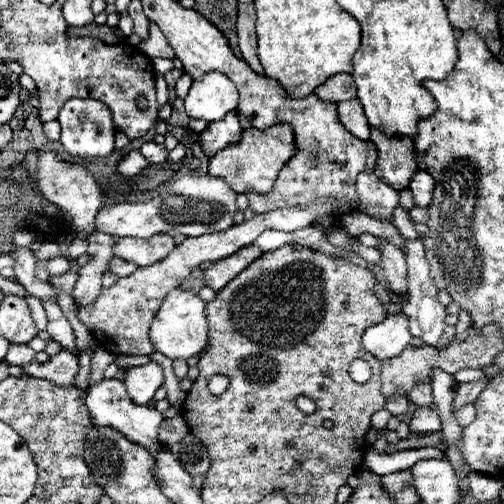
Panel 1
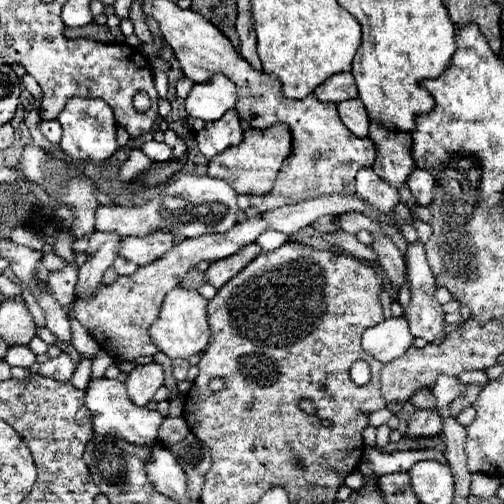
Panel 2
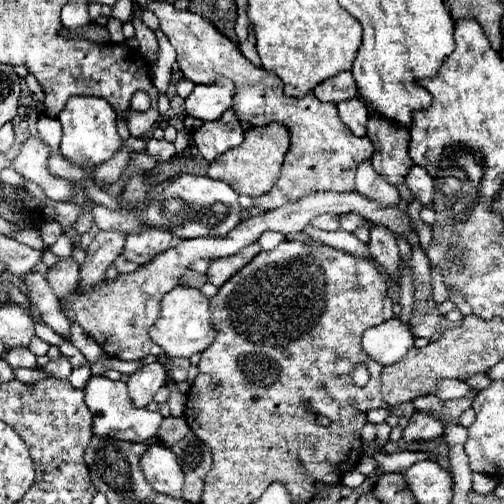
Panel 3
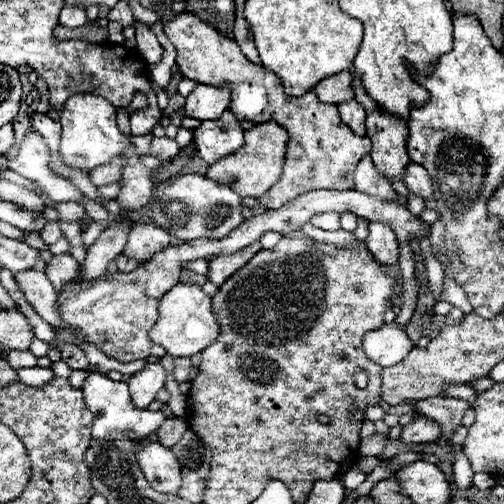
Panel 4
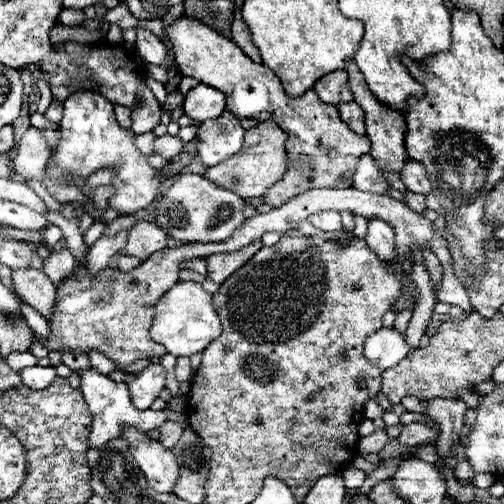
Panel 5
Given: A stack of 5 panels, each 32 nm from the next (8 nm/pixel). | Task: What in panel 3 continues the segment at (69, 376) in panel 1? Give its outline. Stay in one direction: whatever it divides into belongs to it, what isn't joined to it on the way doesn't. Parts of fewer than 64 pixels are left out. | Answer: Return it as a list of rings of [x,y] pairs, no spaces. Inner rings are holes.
[[[66,356],[54,358],[54,360],[50,360],[48,364],[44,364],[44,366],[36,366],[36,368],[44,370],[44,372],[48,372],[48,376],[52,376],[52,378],[60,378],[60,380],[66,380],[66,378],[72,374],[72,364],[70,364],[70,360],[68,360]]]

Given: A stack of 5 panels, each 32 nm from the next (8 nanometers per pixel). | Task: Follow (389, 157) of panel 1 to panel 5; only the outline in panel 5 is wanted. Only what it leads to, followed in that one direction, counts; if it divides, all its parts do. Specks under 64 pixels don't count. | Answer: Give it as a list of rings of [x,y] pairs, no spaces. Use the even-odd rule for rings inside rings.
[[[350,60],[350,64],[348,64],[346,70],[350,74],[350,88],[354,92],[354,102],[358,102],[364,108],[364,112],[366,112],[366,136],[372,142],[370,156],[374,158],[374,162],[376,162],[376,166],[380,170],[400,174],[400,168],[408,160],[408,154],[406,154],[406,148],[404,148],[404,136],[406,136],[404,116],[400,112],[396,112],[396,110],[386,108],[384,104],[378,104],[378,100],[374,100],[374,96],[368,90],[368,86],[364,84],[364,78],[362,78],[358,66],[354,64],[354,60]]]

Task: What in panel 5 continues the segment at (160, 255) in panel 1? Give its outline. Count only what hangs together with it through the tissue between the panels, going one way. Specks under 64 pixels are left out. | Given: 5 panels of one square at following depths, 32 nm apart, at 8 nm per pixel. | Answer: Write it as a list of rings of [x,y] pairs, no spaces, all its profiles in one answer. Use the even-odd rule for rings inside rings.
[[[138,222],[130,230],[128,244],[126,244],[124,252],[128,256],[138,258],[138,260],[146,260],[154,252],[166,248],[168,246],[168,238],[170,236],[160,226],[156,226],[152,222]]]

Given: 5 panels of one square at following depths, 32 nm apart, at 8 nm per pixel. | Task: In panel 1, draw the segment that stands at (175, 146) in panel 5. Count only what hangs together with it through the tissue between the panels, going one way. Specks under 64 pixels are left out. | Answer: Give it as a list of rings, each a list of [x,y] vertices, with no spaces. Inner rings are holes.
[[[144,142],[140,148],[140,154],[146,156],[146,160],[150,164],[162,164],[168,158],[168,150],[156,142]]]

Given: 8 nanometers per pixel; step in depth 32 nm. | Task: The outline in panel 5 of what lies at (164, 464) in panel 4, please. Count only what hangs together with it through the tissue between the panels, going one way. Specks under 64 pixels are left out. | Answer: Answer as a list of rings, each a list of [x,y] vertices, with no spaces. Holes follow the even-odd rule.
[[[124,428],[124,440],[128,440],[132,448],[130,452],[144,472],[148,484],[156,492],[172,492],[180,472],[176,456],[158,440],[150,440],[148,434],[138,432],[136,428]]]

